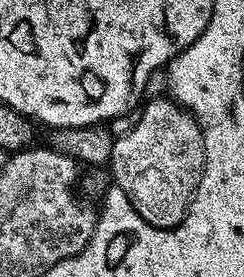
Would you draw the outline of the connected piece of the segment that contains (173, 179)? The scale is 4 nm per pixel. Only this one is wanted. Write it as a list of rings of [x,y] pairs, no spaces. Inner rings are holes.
[[[170,97],[149,100],[144,103],[146,106],[137,124],[122,137],[114,139],[109,169],[113,174],[114,185],[125,190],[147,224],[155,228],[175,228],[187,216],[204,174],[204,138],[194,117]]]

